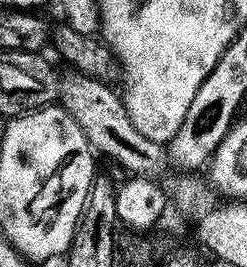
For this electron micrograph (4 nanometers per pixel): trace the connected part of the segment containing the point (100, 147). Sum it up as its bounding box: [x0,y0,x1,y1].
[60,71,168,179]

